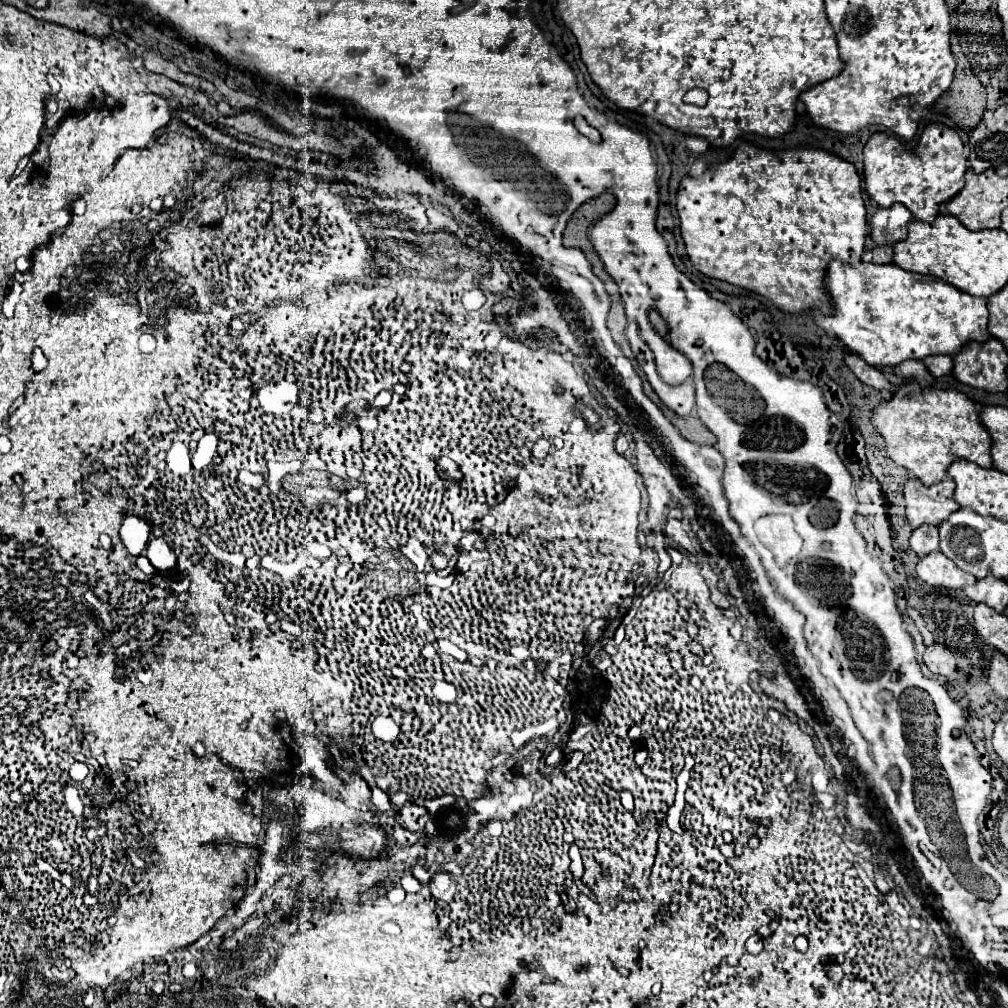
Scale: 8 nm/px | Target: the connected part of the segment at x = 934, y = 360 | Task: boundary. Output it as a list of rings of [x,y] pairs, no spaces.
[[[931,355],[931,357],[923,359],[923,363],[933,377],[951,375],[951,371],[953,371],[953,359],[949,355]]]

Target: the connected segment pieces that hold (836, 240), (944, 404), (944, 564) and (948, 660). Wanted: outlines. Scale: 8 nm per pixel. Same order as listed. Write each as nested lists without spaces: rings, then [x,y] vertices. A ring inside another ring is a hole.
[[[741,143],[729,161],[707,169],[699,179],[683,179],[677,193],[677,211],[689,261],[699,273],[763,295],[789,315],[813,309],[823,315],[833,315],[831,297],[823,283],[827,267],[831,261],[847,265],[859,263],[869,235],[861,179],[855,167],[819,149],[773,153]]]
[[[919,383],[903,385],[889,401],[873,411],[873,425],[887,443],[887,455],[901,467],[909,469],[923,485],[935,485],[947,477],[953,461],[965,459],[979,467],[993,467],[993,439],[979,419],[975,403],[953,389],[921,389]]]
[[[933,553],[923,557],[917,563],[917,575],[923,583],[941,589],[963,589],[977,581],[971,573],[955,567],[955,563],[943,553]]]
[[[929,645],[925,655],[923,655],[923,661],[929,667],[929,671],[935,673],[935,675],[951,677],[957,671],[953,653],[943,645]]]

